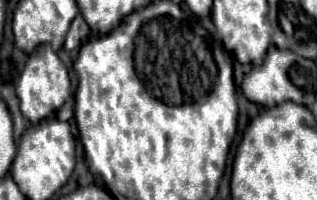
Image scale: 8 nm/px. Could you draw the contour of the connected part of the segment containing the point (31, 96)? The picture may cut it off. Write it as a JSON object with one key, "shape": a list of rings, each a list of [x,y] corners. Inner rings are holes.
{"shape":[[[39,45],[29,55],[25,71],[21,73],[19,83],[17,83],[17,97],[21,101],[21,113],[27,119],[31,119],[31,123],[39,123],[41,119],[45,119],[51,113],[55,113],[71,94],[71,81],[69,81],[67,67],[61,63],[61,59],[51,49],[51,45]]]}

